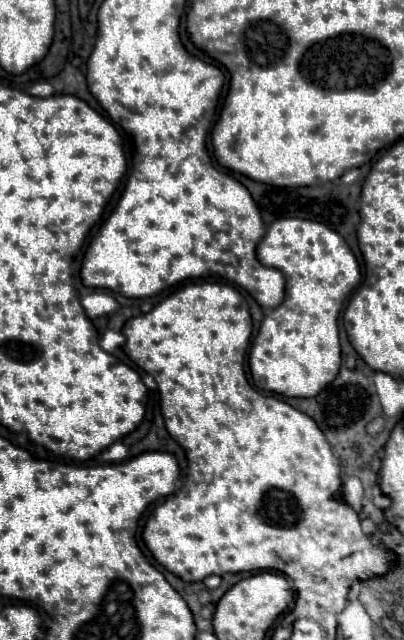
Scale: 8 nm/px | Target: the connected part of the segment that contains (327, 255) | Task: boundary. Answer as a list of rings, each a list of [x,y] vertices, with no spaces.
[[[280,218],[276,220],[266,236],[258,242],[256,256],[264,266],[276,268],[286,278],[286,300],[270,310],[252,342],[248,364],[254,384],[264,392],[274,392],[282,396],[310,398],[324,390],[340,368],[340,340],[338,340],[338,314],[348,298],[348,294],[360,282],[358,262],[340,234],[328,226],[302,218]]]

